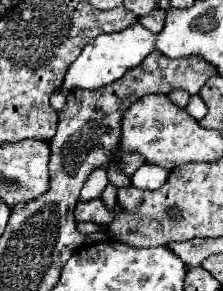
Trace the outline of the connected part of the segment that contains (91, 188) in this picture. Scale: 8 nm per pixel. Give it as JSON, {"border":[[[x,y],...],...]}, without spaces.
{"border":[[[93,170],[91,176],[87,178],[85,186],[81,188],[81,196],[79,196],[79,200],[81,200],[81,202],[87,202],[87,200],[101,198],[101,192],[105,190],[107,184],[109,184],[109,180],[107,180],[107,172],[105,172],[105,170]]]}

